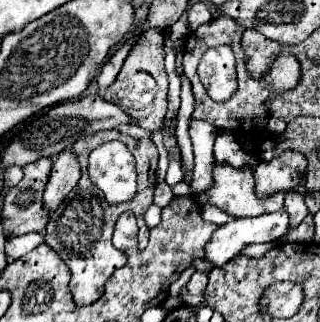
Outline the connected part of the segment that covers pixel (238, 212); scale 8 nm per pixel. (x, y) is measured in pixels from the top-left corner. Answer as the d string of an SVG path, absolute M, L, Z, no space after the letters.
M215 165L213 179L215 189L207 191L207 201L235 219L259 217L263 213L283 209L285 193L275 193L275 197L269 199L255 197L253 171L247 167L233 169L231 165Z

